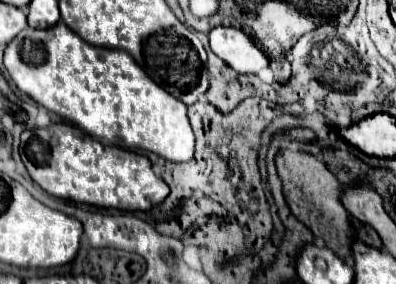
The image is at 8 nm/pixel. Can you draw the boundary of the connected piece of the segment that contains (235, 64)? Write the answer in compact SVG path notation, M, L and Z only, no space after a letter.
M216 26L210 34L212 52L240 74L254 74L268 66L266 54L238 28Z

